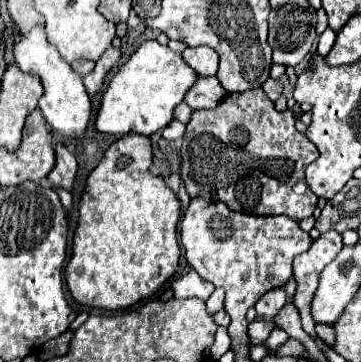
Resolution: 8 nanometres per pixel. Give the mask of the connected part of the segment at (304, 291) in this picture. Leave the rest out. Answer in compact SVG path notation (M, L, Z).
M329 231L329 233L323 233L317 241L313 241L313 247L297 255L297 259L293 261L293 277L297 281L297 293L293 297L293 305L299 309L305 323L305 331L313 339L317 337L317 333L315 333L315 321L311 317L309 303L317 291L319 273L323 271L325 265L329 265L335 259L335 255L341 249L343 249L341 233Z

